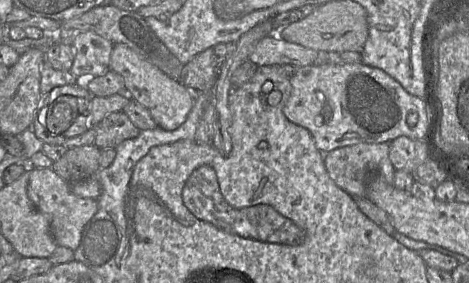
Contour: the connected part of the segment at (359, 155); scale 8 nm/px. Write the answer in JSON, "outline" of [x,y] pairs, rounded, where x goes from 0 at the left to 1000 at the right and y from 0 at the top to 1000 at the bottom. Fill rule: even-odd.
{"outline":[[[765,505],[689,541],[693,590],[704,629],[753,700],[780,696],[783,625],[793,611],[812,618],[825,647],[840,650],[844,601],[829,558],[832,505]]]}

